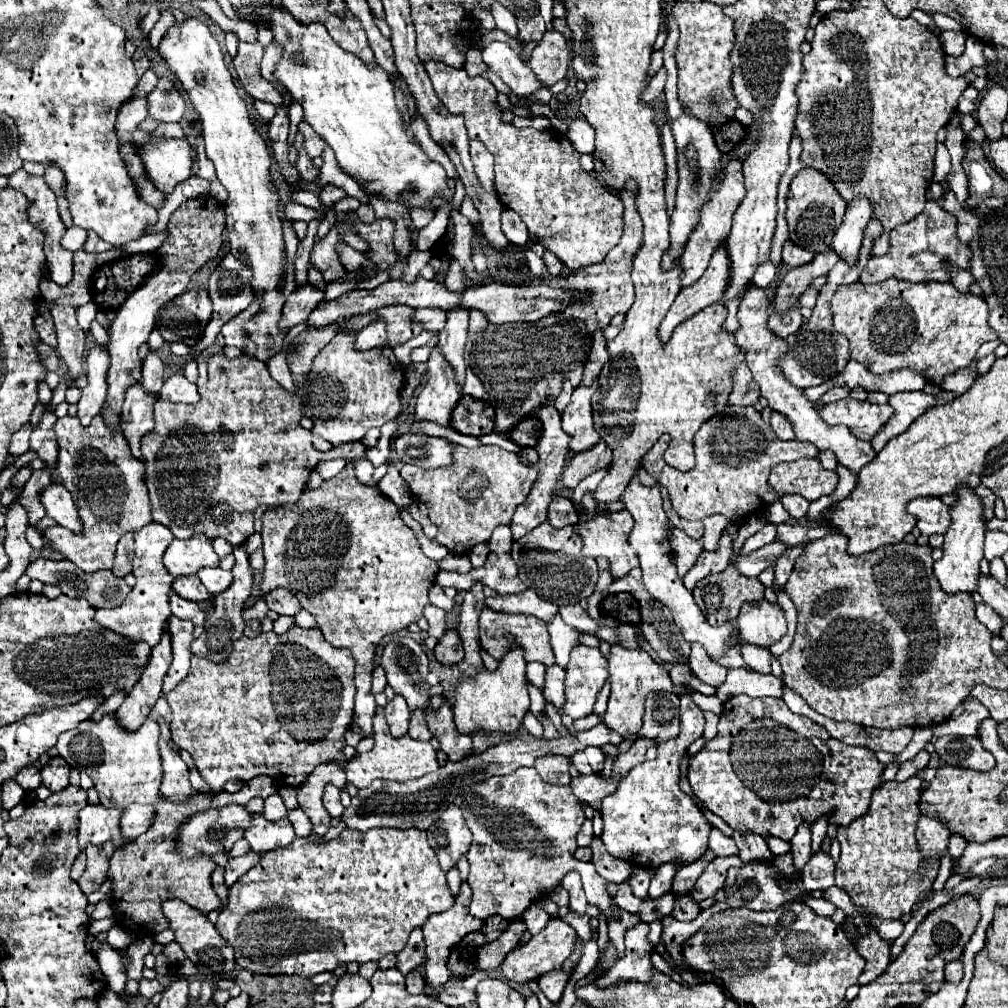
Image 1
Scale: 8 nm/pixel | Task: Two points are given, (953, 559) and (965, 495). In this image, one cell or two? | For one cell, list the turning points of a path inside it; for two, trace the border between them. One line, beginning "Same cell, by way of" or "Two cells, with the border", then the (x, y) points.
Same cell, by way of (961, 549), (975, 512)

